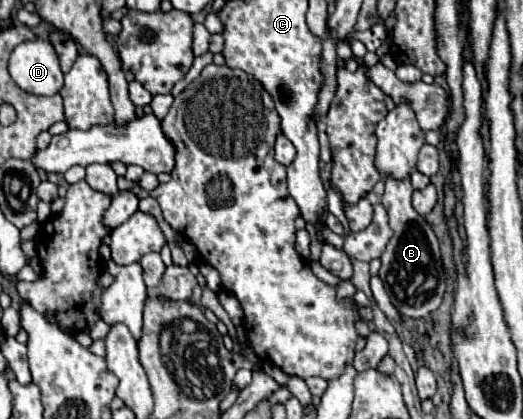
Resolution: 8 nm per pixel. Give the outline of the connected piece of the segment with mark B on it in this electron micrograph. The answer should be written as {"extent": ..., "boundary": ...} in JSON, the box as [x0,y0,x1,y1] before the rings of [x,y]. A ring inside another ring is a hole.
{"extent":[379,177,445,319],"boundary":[[[391,177],[385,179],[385,193],[381,197],[381,203],[387,209],[393,237],[381,255],[379,277],[383,279],[385,291],[395,309],[405,317],[421,319],[441,305],[445,293],[445,273],[441,265],[437,235],[433,227],[413,209],[411,193],[413,187],[409,179],[405,181],[397,181]]]}

